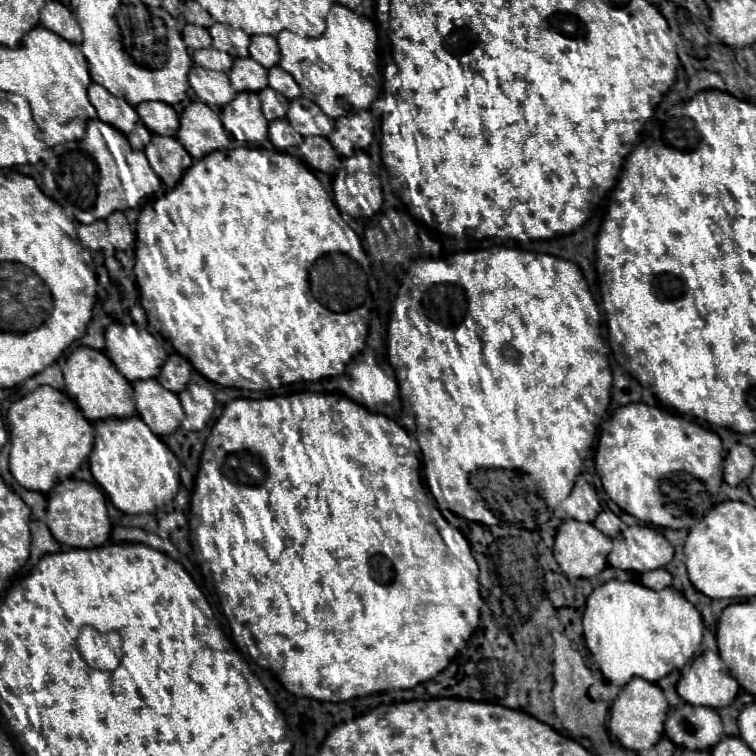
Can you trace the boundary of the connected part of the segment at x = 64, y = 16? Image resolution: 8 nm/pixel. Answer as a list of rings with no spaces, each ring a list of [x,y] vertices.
[[[46,2],[40,22],[46,30],[62,36],[62,40],[68,40],[72,44],[80,44],[84,40],[76,18],[58,2]]]

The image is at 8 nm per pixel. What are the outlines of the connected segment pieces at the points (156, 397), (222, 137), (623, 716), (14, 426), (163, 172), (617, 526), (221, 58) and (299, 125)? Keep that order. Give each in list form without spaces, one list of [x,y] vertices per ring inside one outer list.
[[[158,380],[136,382],[134,392],[138,416],[146,420],[156,436],[168,436],[180,426],[184,418],[180,400],[174,392],[162,388]]]
[[[191,102],[180,114],[176,137],[194,158],[232,146],[220,118],[202,102]]]
[[[634,678],[630,680],[630,684],[622,688],[620,696],[612,704],[608,726],[610,726],[610,732],[622,742],[626,750],[646,750],[646,748],[652,748],[660,740],[664,718],[666,718],[666,700],[662,692],[656,686]]]
[[[40,386],[12,404],[10,422],[10,472],[16,482],[34,492],[48,492],[78,470],[94,442],[94,424],[86,422],[78,406],[52,386]]]
[[[152,134],[144,154],[154,174],[168,186],[176,186],[182,180],[184,172],[192,166],[192,158],[180,148],[174,138]]]
[[[610,510],[600,512],[598,518],[594,520],[594,526],[596,526],[604,536],[608,536],[608,538],[614,538],[614,536],[624,528],[624,524],[622,524]]]
[[[206,48],[206,50],[196,50],[192,54],[194,58],[194,64],[198,64],[200,68],[206,68],[206,70],[214,70],[214,72],[230,72],[232,68],[232,60],[228,58],[228,54],[222,54],[222,52],[216,52],[212,48]]]
[[[296,98],[296,100],[290,102],[288,122],[304,138],[308,138],[308,136],[320,136],[320,130],[314,124],[316,114],[320,114],[320,108],[314,102],[310,102],[306,98]]]

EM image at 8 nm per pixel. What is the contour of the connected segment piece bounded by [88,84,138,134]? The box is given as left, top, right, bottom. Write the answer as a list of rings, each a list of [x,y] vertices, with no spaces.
[[[92,84],[88,88],[90,104],[94,106],[98,118],[104,124],[110,124],[112,128],[118,128],[122,134],[130,134],[134,130],[134,124],[138,122],[136,108],[128,104],[124,98],[110,94],[104,86]]]

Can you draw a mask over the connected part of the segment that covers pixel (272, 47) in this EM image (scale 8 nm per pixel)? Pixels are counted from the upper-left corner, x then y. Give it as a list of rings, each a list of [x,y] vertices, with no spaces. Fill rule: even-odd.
[[[252,36],[248,52],[250,52],[250,58],[256,60],[258,64],[262,64],[264,68],[278,66],[280,50],[278,50],[274,36]]]

